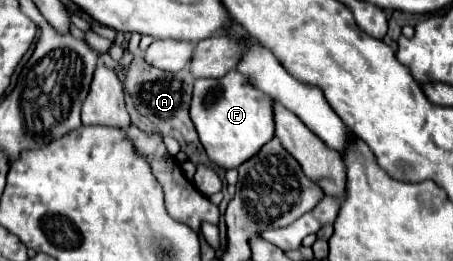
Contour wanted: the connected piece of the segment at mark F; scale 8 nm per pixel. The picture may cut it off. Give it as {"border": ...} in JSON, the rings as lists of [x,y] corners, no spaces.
{"border":[[[235,69],[221,79],[195,81],[191,119],[195,123],[195,129],[209,159],[225,169],[239,167],[275,135],[273,99],[263,91],[259,91],[257,87],[253,87],[249,79],[245,75],[239,75],[239,71]]]}

